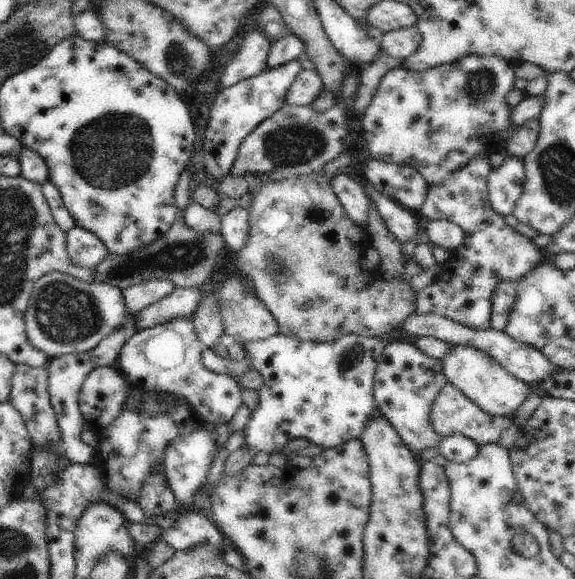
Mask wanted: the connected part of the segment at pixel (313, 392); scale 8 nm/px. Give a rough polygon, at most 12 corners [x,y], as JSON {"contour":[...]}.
{"contour":[[277,334],[242,345],[265,382],[242,430],[272,454],[364,438],[385,346]]}

